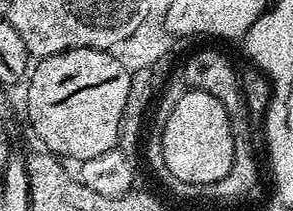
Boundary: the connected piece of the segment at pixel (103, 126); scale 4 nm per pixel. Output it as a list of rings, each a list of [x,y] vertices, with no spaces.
[[[92,47],[63,50],[60,54],[50,54],[48,58],[38,59],[26,79],[27,118],[31,121],[36,136],[47,145],[44,147],[56,156],[64,159],[77,158],[76,160],[99,157],[118,147],[121,112],[125,112],[125,96],[129,96],[131,75],[130,70],[119,60],[115,60],[111,53]]]

